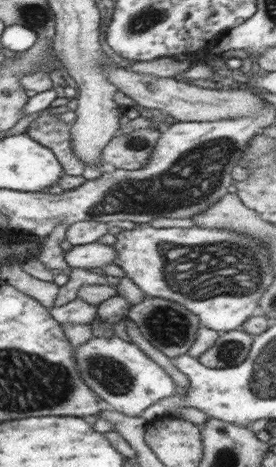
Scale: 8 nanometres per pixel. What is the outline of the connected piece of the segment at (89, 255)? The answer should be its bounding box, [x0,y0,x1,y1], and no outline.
[63,242,118,271]

